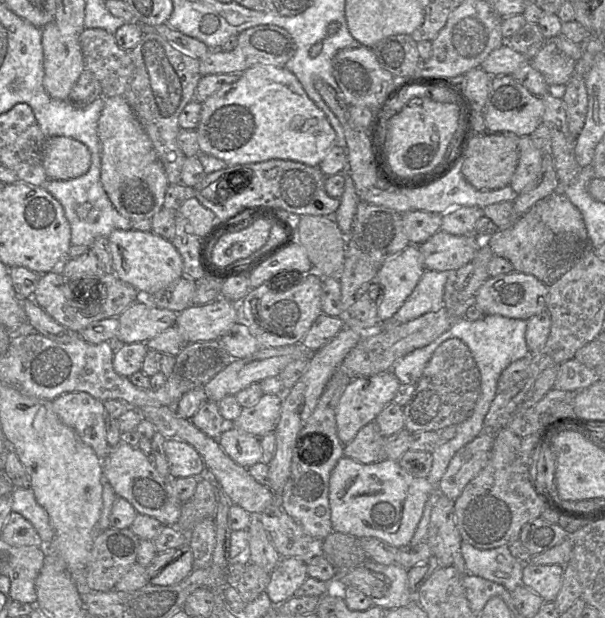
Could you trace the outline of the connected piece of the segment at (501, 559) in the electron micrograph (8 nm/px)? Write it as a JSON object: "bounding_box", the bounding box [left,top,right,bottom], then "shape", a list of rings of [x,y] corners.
{"bounding_box":[461,541,524,592],"shape":[[[462,541],[461,554],[467,573],[500,584],[509,592],[523,585],[524,563],[512,556],[508,546],[482,550]]]}

